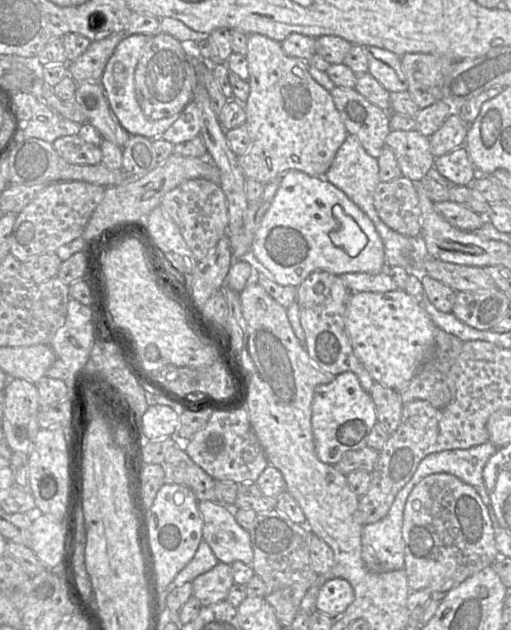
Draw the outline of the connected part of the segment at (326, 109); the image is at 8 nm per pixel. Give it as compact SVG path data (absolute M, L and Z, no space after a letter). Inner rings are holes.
M249 34L247 48L245 56L250 93L244 106L247 116L245 123L252 143L247 153L239 157L242 172L247 179L257 180L263 185L280 179L290 170L323 177L348 135L330 92L310 75L308 61L287 55L281 43L261 34Z

